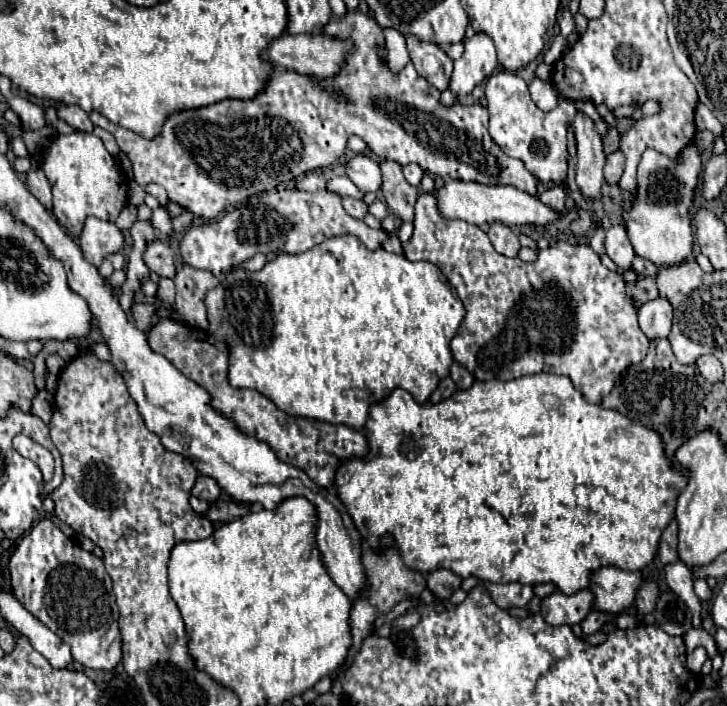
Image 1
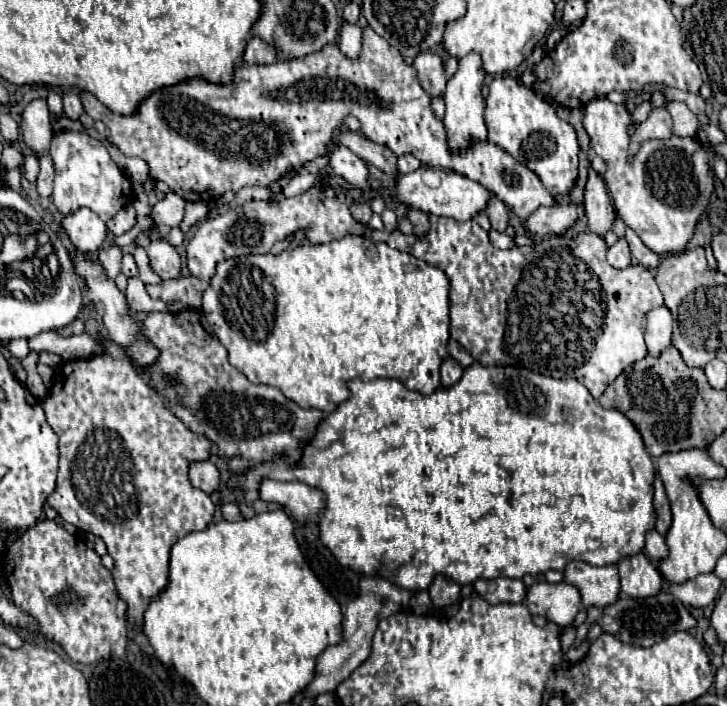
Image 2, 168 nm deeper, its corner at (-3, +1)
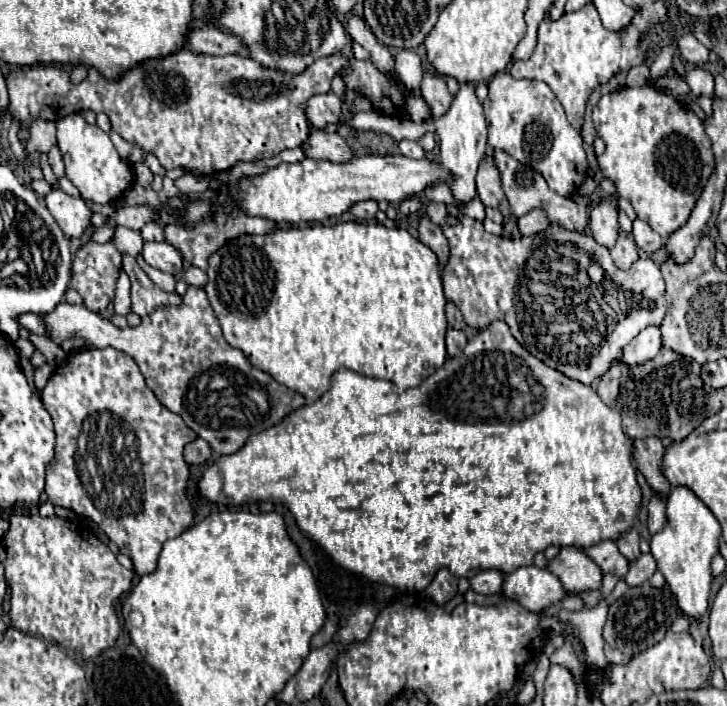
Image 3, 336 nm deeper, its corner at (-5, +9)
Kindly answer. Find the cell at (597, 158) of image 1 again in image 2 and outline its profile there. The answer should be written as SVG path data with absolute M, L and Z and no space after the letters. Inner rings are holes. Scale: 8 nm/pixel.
M588 166L588 182L584 190L584 206L586 206L586 218L592 232L598 236L604 236L610 230L610 224L614 220L614 208L606 190L604 180L600 174Z

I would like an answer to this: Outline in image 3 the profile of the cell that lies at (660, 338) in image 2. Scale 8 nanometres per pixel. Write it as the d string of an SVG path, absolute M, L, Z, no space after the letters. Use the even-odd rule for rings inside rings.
M648 326L630 344L624 346L618 360L622 364L644 364L644 362L652 360L660 352L660 348L662 348L662 344L660 344L660 328Z

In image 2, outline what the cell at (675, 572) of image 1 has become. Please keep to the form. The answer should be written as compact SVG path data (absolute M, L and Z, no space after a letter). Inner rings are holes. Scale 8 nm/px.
M656 530L648 532L648 534L646 534L644 552L648 554L648 558L650 558L652 562L654 562L654 560L664 560L664 558L668 558L668 546L666 546L664 536L660 536Z

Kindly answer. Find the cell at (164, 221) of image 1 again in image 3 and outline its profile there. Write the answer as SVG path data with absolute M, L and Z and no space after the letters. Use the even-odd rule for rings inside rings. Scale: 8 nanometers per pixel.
M146 222L144 228L140 230L140 234L144 241L164 241L164 230L156 222Z

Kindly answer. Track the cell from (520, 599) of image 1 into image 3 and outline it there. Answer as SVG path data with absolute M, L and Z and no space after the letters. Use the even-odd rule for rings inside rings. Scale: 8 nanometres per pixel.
M482 570L470 578L470 588L480 594L496 594L500 592L500 584L504 574L500 570Z

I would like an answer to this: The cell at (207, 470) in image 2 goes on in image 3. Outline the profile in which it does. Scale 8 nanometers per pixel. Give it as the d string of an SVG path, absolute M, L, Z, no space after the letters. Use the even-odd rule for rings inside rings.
M196 438L184 446L184 460L194 466L204 466L210 460L210 454L210 446L202 438Z

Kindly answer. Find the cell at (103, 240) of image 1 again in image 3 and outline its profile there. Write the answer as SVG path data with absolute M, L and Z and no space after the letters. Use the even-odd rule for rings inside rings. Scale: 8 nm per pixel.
M52 190L46 194L44 202L50 214L54 216L54 220L58 222L60 230L68 238L82 236L84 228L90 224L90 214L92 214L82 200L72 198L62 190Z

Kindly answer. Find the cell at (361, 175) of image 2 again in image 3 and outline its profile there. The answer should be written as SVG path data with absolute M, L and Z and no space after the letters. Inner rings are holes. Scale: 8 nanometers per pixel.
M314 126L310 128L310 134L302 146L304 146L304 154L314 160L340 162L352 158L350 146L338 132L328 134L322 128L314 128Z

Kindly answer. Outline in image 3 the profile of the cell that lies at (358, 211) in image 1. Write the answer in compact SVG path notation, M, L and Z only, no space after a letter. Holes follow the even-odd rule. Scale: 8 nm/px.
M364 200L364 202L354 204L354 206L350 208L350 212L352 212L356 218L360 218L360 220L370 222L370 220L374 220L374 216L376 216L376 212L378 212L378 204L376 204L374 200Z

